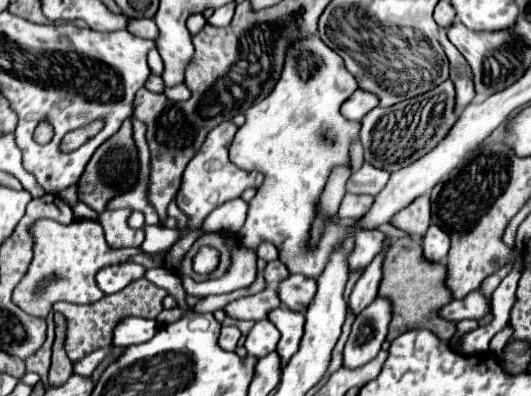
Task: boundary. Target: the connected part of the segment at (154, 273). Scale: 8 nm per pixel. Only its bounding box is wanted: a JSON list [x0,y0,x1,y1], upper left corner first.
[144,268,188,308]

